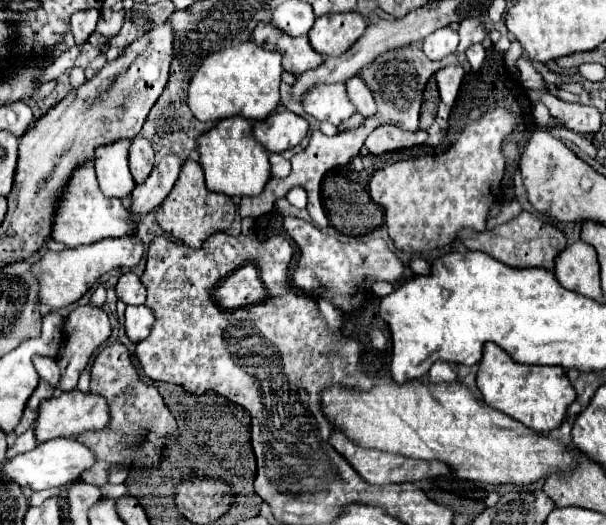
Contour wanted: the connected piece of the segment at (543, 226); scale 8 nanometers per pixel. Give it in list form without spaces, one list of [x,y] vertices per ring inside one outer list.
[[[522,211],[518,217],[514,217],[508,223],[496,225],[492,231],[474,231],[474,229],[462,229],[458,231],[458,241],[474,251],[482,251],[492,255],[494,259],[502,261],[508,267],[542,267],[552,271],[556,255],[566,247],[566,237],[560,229],[556,229],[550,223],[540,221],[536,215]]]

